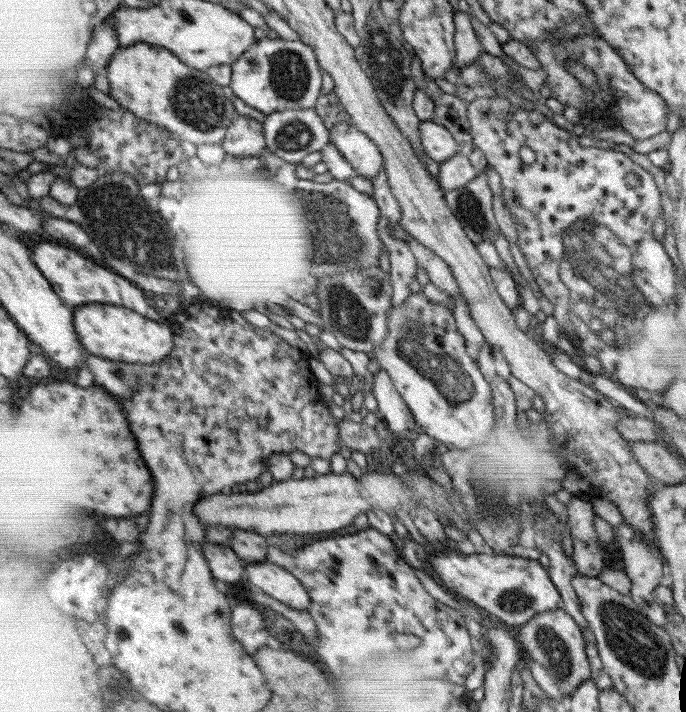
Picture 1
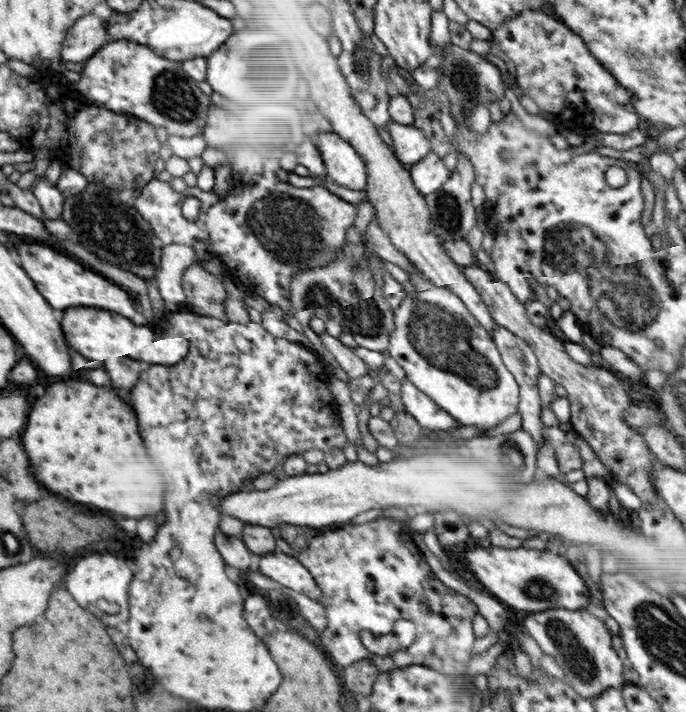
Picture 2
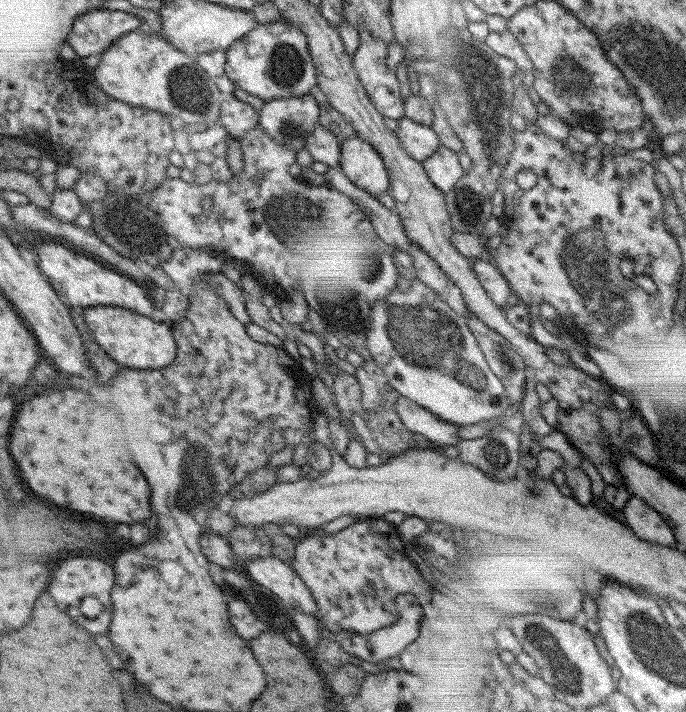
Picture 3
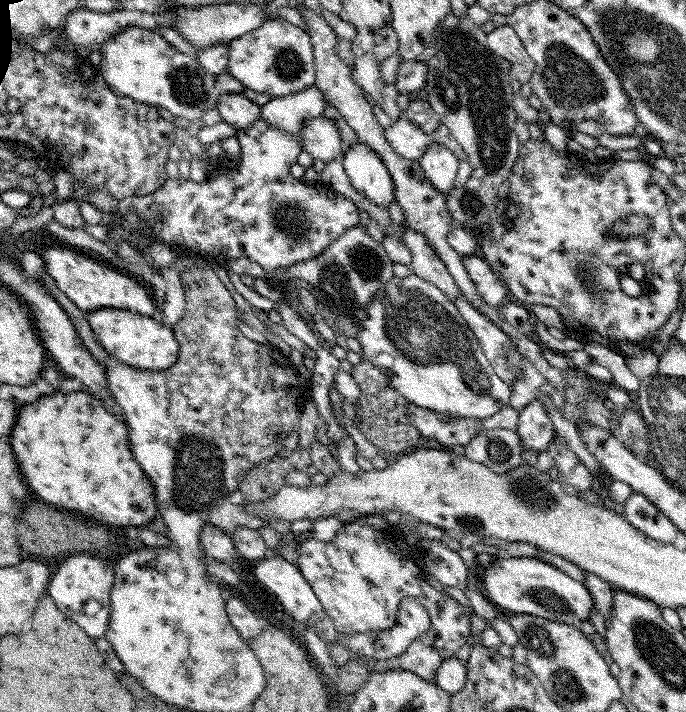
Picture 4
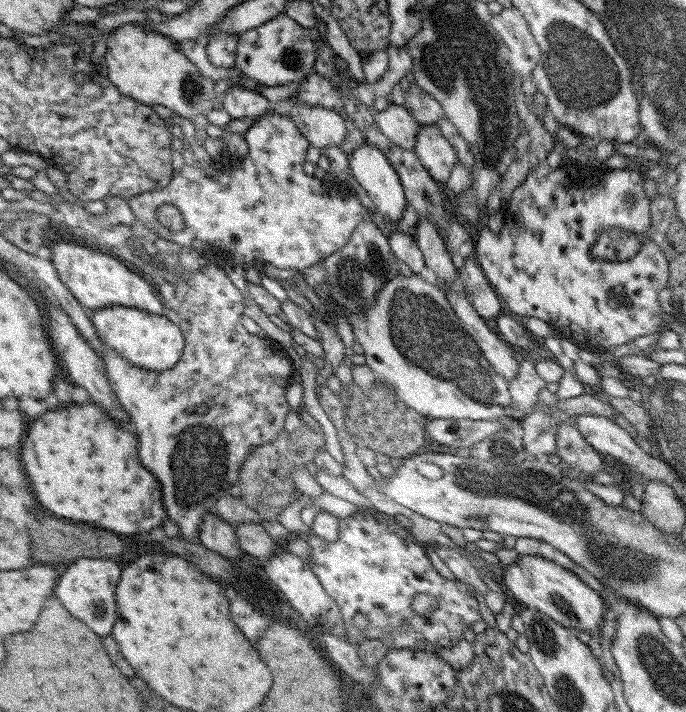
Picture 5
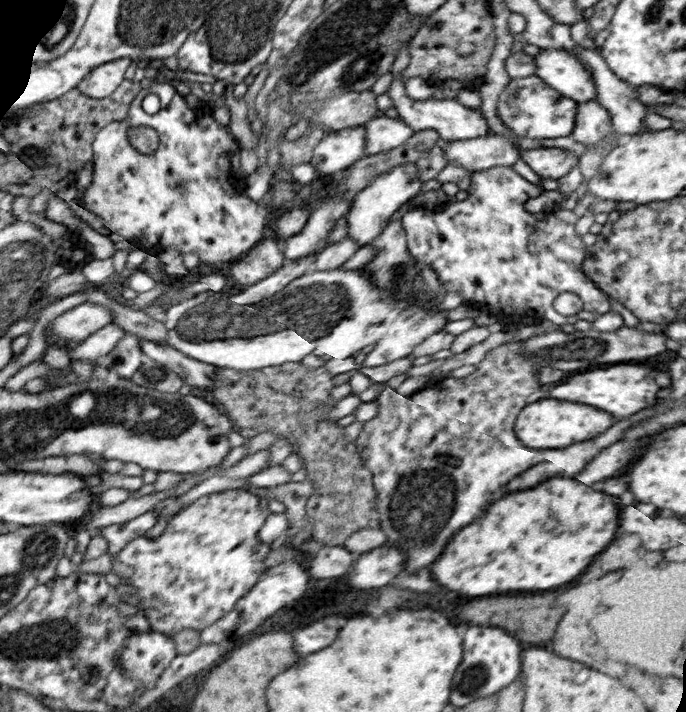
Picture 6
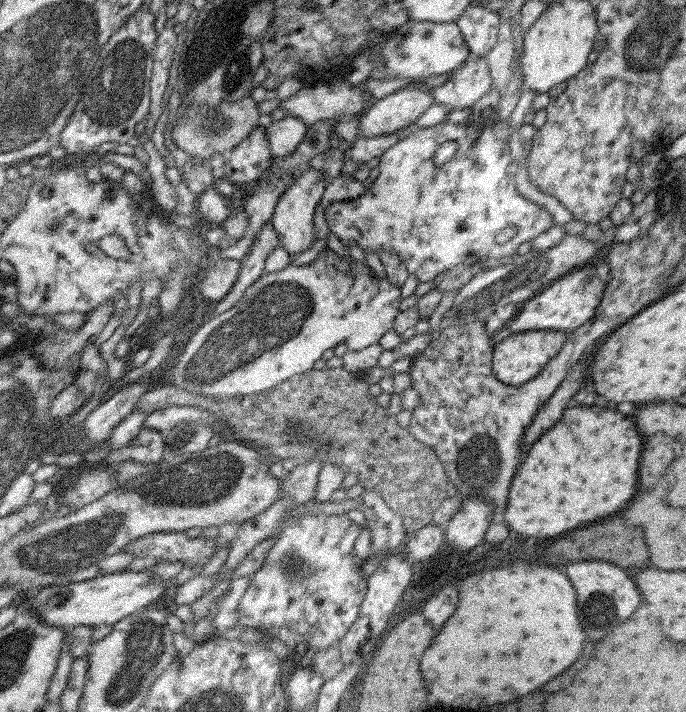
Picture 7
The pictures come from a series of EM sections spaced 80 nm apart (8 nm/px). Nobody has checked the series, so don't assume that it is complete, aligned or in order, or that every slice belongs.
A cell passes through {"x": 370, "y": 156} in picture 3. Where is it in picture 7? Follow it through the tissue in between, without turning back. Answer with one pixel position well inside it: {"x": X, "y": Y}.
{"x": 292, "y": 221}

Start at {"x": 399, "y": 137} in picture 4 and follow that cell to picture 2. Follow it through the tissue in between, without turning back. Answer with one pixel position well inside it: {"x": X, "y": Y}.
{"x": 410, "y": 146}

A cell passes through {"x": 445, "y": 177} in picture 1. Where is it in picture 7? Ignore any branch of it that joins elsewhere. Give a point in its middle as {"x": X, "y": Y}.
{"x": 249, "y": 161}

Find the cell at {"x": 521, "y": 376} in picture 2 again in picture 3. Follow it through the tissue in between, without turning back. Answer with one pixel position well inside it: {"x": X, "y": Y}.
{"x": 502, "y": 360}

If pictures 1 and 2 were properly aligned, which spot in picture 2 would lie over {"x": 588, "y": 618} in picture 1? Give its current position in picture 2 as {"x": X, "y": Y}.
{"x": 613, "y": 613}

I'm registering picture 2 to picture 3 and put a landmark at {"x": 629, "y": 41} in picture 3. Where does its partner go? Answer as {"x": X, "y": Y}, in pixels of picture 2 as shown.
{"x": 613, "y": 45}

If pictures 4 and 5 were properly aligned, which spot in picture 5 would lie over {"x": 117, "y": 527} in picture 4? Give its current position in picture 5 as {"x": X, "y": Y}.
{"x": 122, "y": 532}

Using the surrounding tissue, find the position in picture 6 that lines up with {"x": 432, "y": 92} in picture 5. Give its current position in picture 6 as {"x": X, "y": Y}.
{"x": 350, "y": 95}

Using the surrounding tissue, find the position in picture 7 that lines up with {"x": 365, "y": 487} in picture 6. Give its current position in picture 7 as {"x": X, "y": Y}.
{"x": 432, "y": 468}

